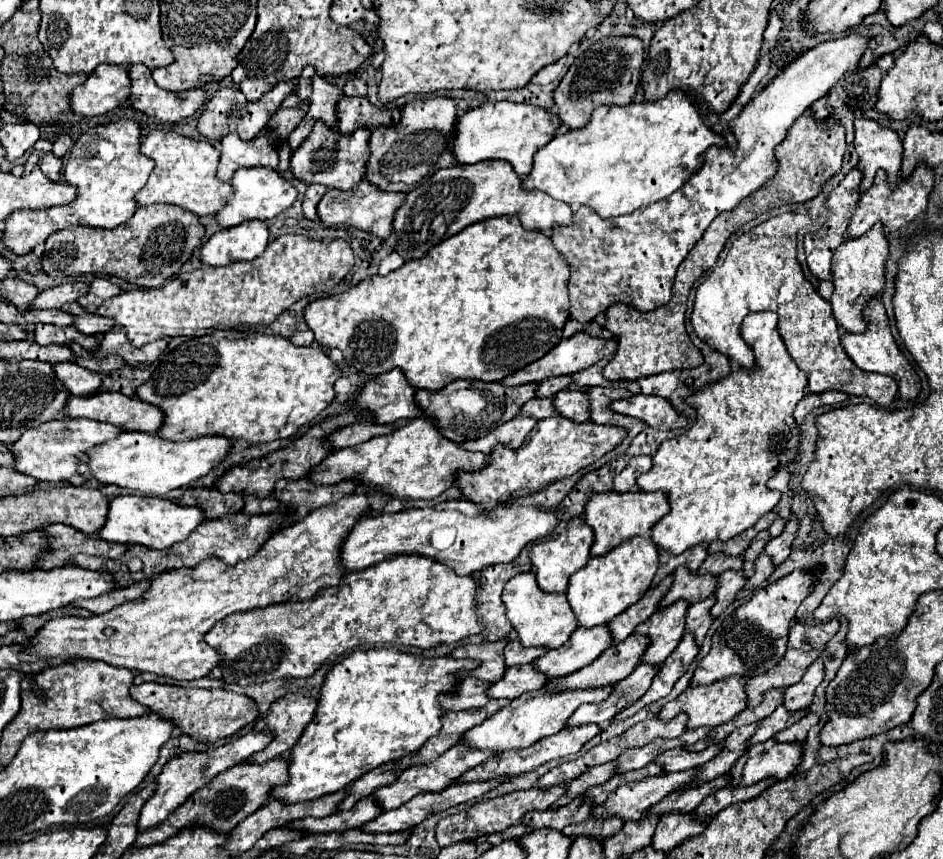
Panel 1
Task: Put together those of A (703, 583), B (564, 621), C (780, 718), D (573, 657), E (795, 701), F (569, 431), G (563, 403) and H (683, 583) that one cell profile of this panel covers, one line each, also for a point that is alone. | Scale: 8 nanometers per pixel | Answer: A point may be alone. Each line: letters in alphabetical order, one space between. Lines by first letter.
A H
B
C
D
E
F
G

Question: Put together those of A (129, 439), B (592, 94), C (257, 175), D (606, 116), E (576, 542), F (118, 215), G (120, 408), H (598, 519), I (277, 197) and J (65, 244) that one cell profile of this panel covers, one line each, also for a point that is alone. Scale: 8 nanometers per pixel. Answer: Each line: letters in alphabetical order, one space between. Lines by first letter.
A
B
C I
D
E
F
G
H
J

